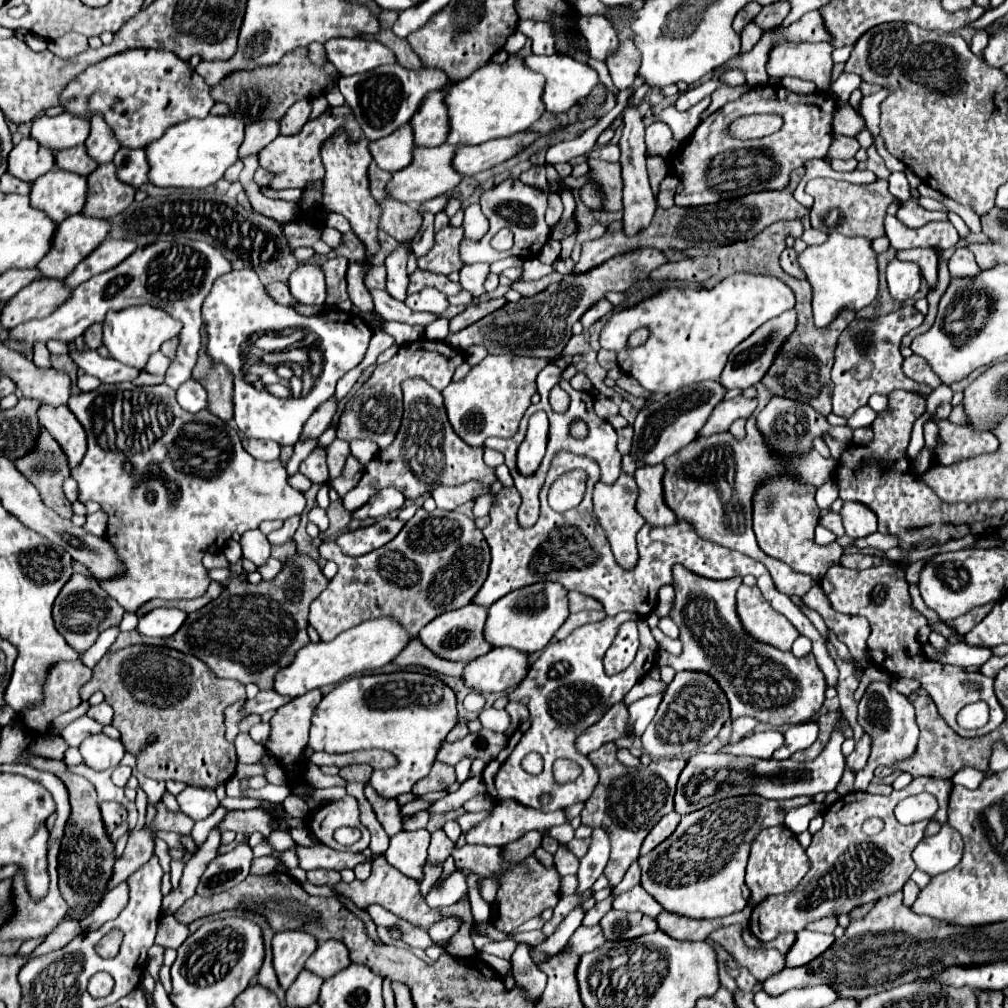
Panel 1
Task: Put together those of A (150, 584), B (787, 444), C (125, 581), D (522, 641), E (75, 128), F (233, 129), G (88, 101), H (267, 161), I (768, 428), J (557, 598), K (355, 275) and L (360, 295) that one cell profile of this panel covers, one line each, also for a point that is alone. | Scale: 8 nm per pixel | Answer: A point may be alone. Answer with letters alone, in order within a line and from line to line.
A C
B I
D J
E
F
G
H
K L

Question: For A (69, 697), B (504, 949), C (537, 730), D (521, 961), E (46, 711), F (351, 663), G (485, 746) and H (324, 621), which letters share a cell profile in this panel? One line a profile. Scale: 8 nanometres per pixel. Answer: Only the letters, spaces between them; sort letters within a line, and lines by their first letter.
A E
B
C
D
F
G
H

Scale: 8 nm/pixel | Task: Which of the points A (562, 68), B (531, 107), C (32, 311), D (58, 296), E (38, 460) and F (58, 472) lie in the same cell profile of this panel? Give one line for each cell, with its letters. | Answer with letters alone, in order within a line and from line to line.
A
B
C D
E F

